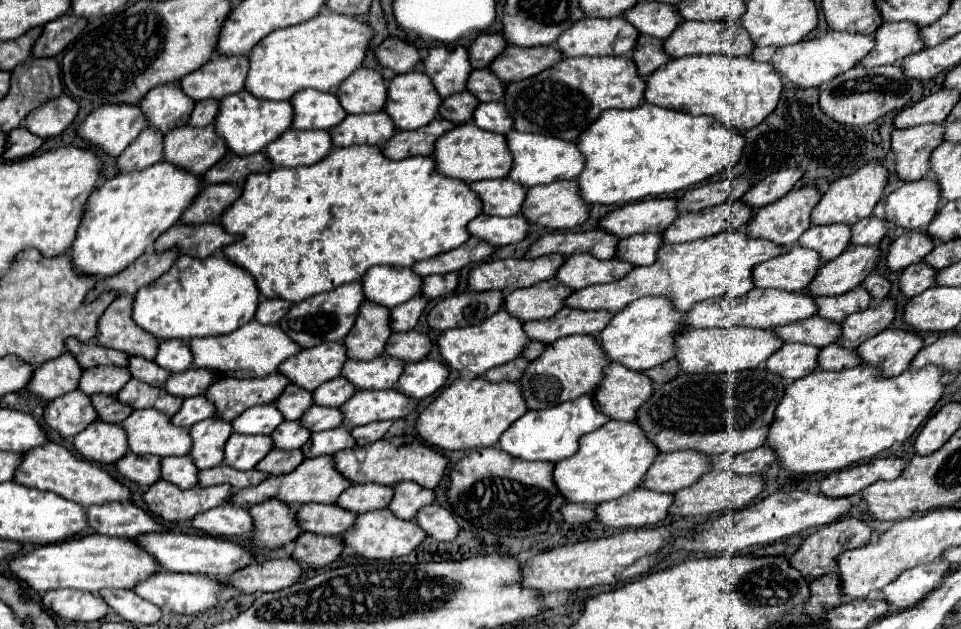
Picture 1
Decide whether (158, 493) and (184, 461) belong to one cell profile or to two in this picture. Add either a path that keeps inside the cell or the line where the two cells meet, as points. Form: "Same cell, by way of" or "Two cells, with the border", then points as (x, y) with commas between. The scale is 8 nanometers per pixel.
Two cells, with the border (160, 479), (166, 480), (167, 482), (170, 482), (171, 484), (174, 484), (175, 486), (178, 486), (180, 489), (183, 490), (188, 490), (198, 485)

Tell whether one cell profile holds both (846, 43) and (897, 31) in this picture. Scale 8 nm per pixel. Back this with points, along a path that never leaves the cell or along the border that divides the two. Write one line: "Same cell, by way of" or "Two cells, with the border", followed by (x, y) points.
Two cells, with the border (858, 65), (858, 63), (874, 48), (874, 40), (872, 35)

